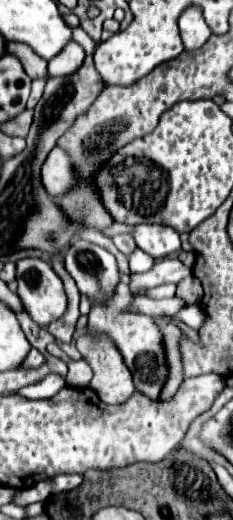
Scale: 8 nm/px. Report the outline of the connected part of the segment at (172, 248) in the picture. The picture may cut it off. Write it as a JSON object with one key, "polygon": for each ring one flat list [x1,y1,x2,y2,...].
{"polygon":[[137,224,131,234,133,234,137,246,153,258,165,258,165,256,181,250,179,232,169,226]]}

